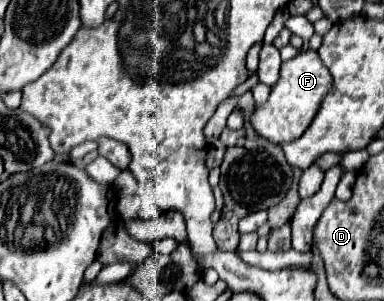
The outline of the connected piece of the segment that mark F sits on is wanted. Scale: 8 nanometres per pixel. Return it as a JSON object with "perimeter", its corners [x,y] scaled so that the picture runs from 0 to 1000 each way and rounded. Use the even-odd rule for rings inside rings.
{"perimeter":[[[813,159],[781,166],[766,193],[745,199],[734,213],[729,266],[708,292],[703,326],[693,332],[693,346],[667,352],[667,372],[651,392],[656,419],[677,452],[698,458],[714,478],[729,478],[745,465],[771,465],[807,419],[807,405],[828,379],[839,332],[865,299],[870,299],[870,259],[859,246],[859,233],[839,213],[828,173]]]}

